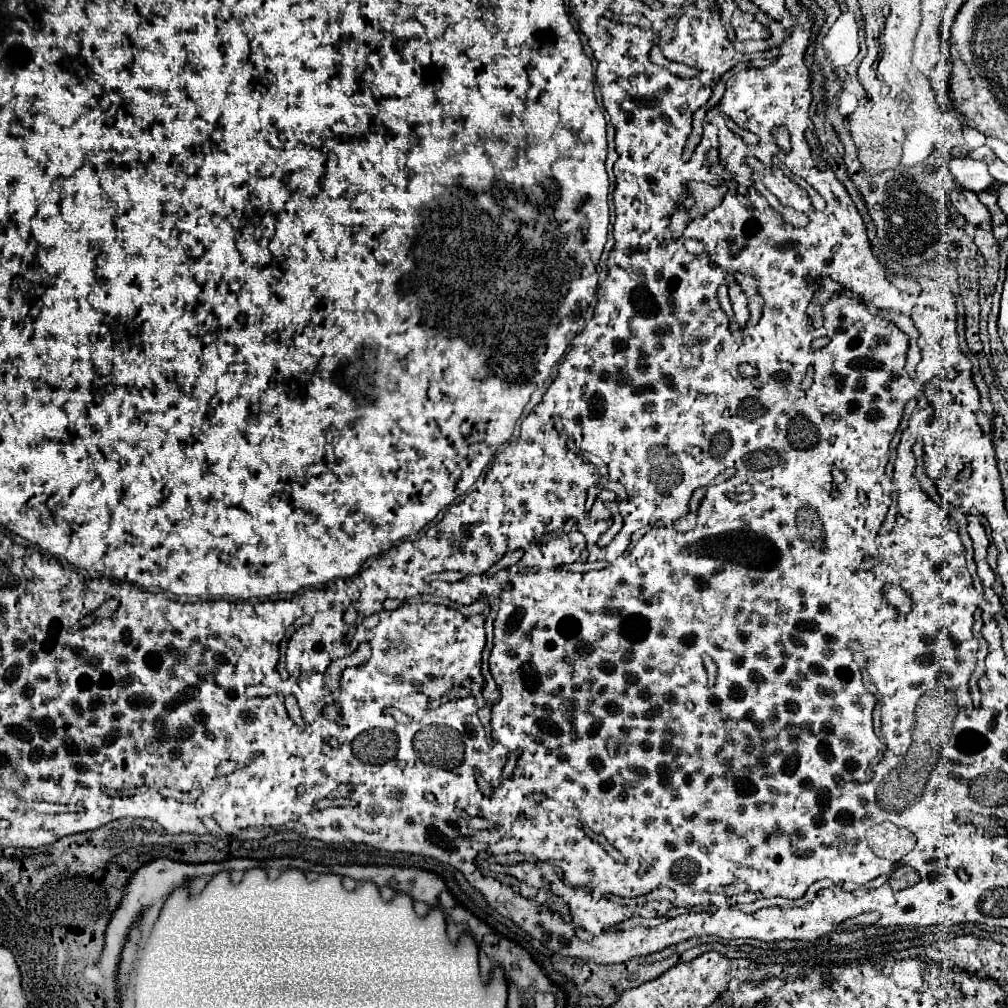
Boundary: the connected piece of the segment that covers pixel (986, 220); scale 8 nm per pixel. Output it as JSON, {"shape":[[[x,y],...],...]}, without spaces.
{"shape":[[[956,187],[948,193],[952,205],[956,207],[956,211],[960,215],[964,215],[968,225],[974,227],[982,227],[982,229],[990,229],[990,213],[988,209],[978,201],[974,191],[966,191],[962,187]]]}

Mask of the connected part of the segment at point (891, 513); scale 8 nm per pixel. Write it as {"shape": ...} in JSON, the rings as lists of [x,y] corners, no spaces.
{"shape":[[[896,492],[892,493],[891,497],[892,497],[892,505],[889,507],[888,513],[886,515],[886,519],[885,519],[885,525],[881,527],[880,530],[880,534],[885,536],[888,535],[888,533],[890,533],[894,527],[894,523],[895,523],[895,515],[897,513],[897,499],[898,494]]]}

